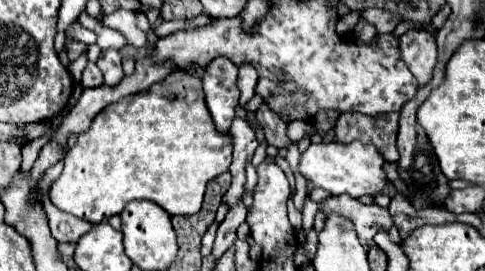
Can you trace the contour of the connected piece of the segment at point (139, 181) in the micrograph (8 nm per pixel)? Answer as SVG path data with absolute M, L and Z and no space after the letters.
M172 71L168 79L154 83L148 91L120 99L108 105L90 129L78 135L74 147L66 151L64 169L50 187L50 201L80 219L102 223L118 215L128 201L148 199L160 205L170 215L194 215L202 207L202 197L208 181L226 173L232 161L232 135L220 135L212 123L210 111L204 103L202 79L186 71Z

